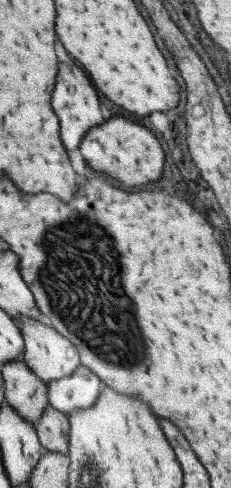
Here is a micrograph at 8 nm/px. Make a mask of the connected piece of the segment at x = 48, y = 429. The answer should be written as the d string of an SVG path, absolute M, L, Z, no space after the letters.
M47 405L44 413L34 425L41 446L44 450L53 450L67 454L69 447L69 416Z

